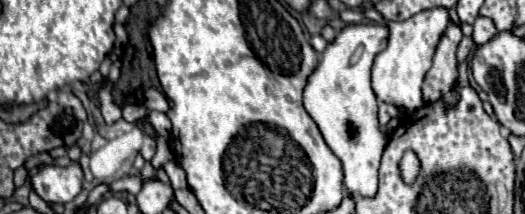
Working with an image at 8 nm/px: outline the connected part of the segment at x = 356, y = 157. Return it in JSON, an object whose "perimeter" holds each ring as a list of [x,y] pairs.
{"perimeter":[[[386,24],[346,26],[320,56],[318,68],[304,88],[304,108],[318,124],[326,144],[344,166],[344,186],[352,198],[376,196],[380,156],[386,146],[384,132],[378,126],[378,100],[370,86],[370,70],[376,54],[388,42]]]}

